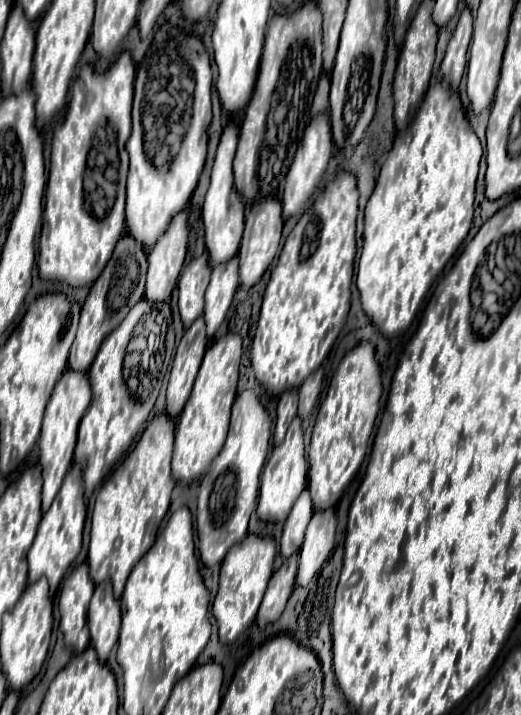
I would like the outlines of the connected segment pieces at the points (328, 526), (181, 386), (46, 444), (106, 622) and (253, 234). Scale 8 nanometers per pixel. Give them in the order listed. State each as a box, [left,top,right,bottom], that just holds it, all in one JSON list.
[[297,509,335,587],[167,317,207,419],[39,371,91,511],[89,583,121,665],[239,199,283,289]]

